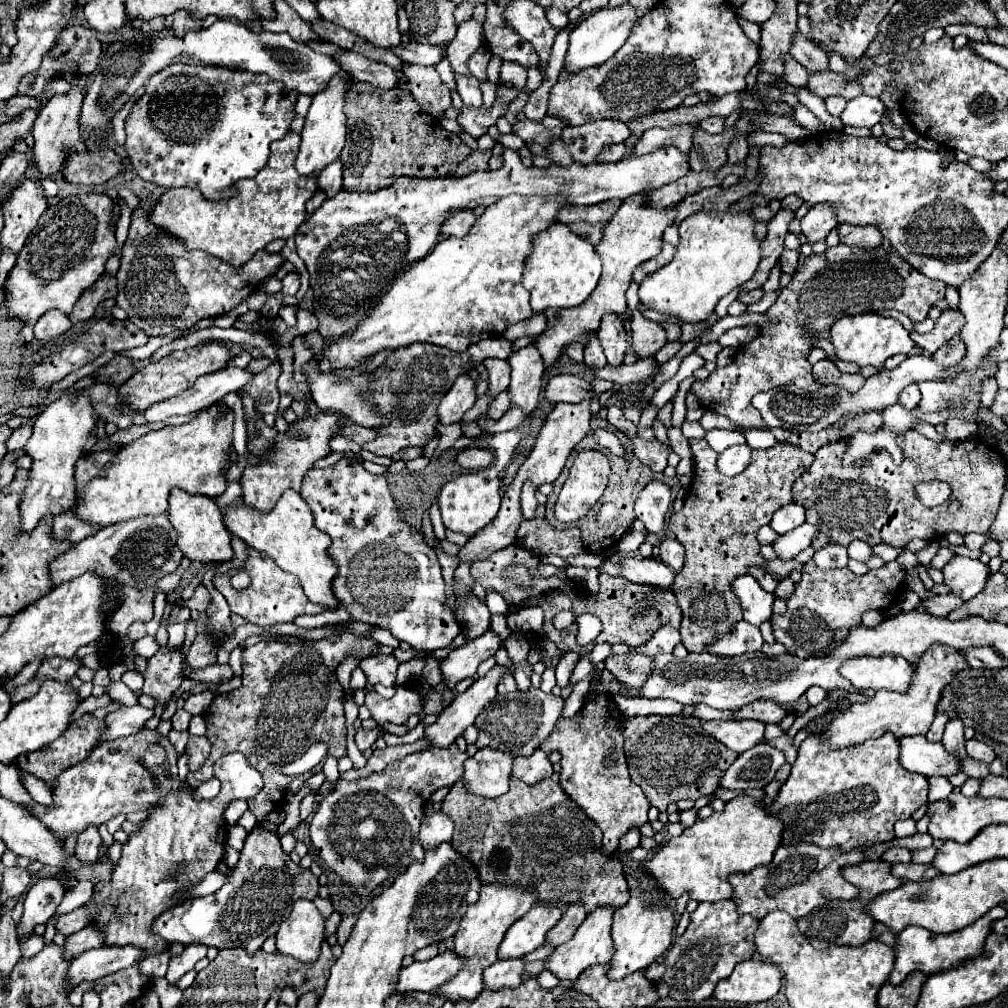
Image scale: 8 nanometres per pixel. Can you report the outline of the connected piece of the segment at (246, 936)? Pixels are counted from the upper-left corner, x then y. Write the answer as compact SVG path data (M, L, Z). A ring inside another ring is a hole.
M254 828L246 838L238 866L228 876L226 884L212 896L188 898L184 904L166 910L160 918L156 918L152 930L170 944L204 944L218 950L244 948L252 954L262 948L266 938L278 932L280 922L286 920L296 900L314 900L318 896L318 878L310 872L297 874L299 868L302 867L282 850L280 838L274 832ZM272 870L282 874L262 874Z

